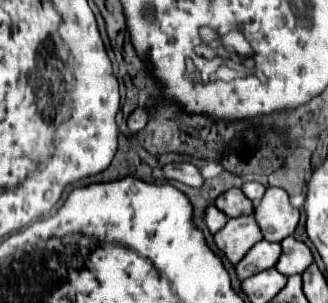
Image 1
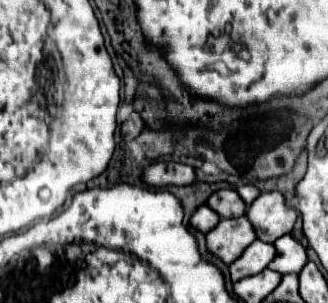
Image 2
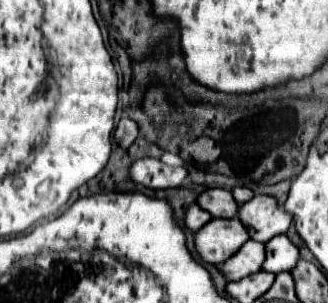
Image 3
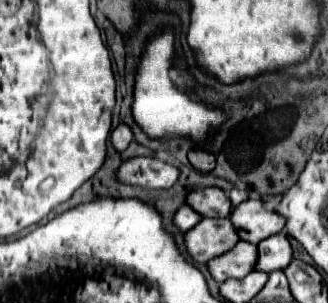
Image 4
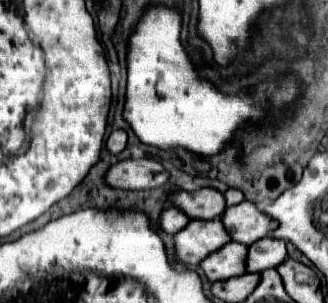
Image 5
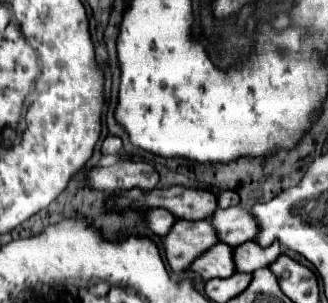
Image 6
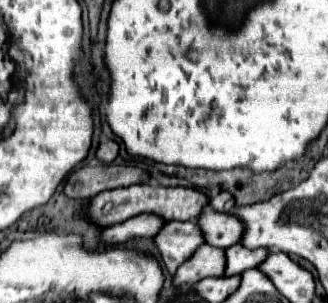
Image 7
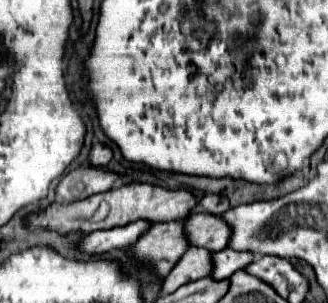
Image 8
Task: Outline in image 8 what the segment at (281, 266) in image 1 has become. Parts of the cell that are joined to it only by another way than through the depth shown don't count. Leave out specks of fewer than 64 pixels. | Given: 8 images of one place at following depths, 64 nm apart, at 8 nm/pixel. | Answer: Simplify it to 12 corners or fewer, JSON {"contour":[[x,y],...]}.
{"contour":[[234,248],[214,252],[214,280],[246,268],[254,252]]}

